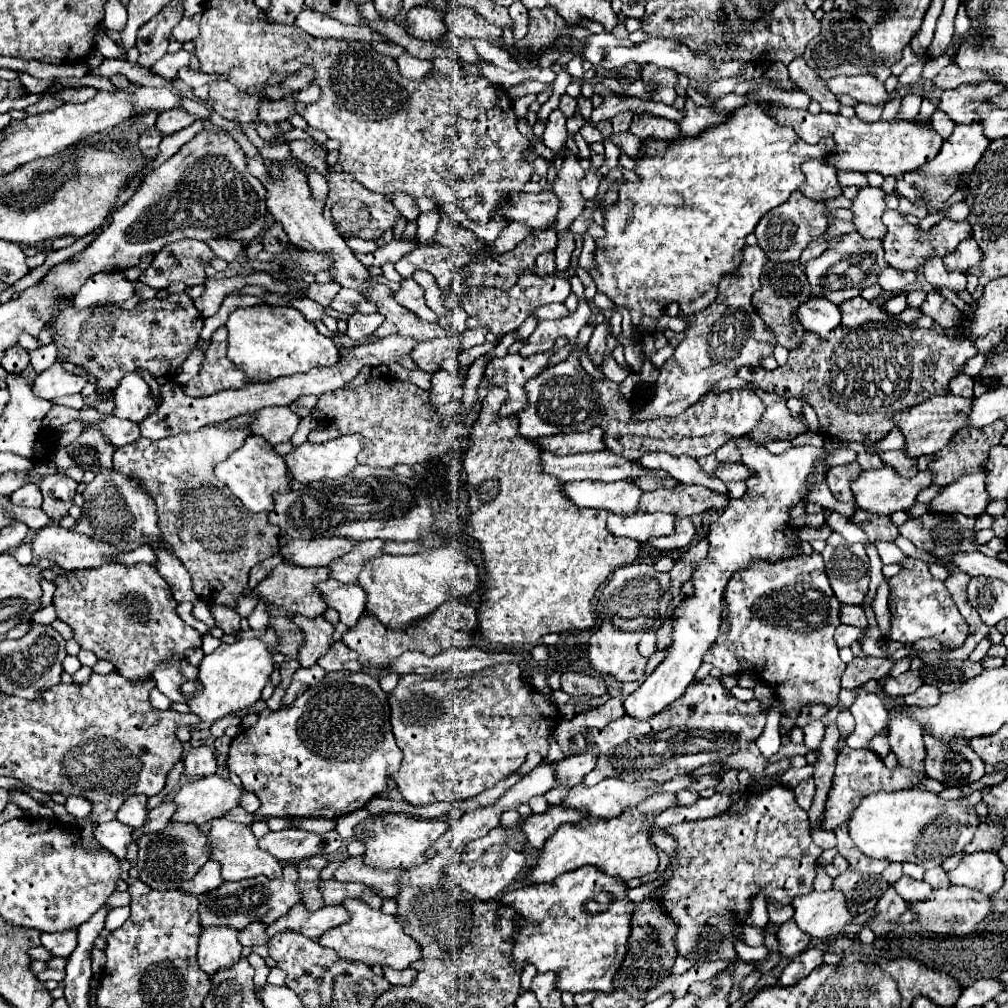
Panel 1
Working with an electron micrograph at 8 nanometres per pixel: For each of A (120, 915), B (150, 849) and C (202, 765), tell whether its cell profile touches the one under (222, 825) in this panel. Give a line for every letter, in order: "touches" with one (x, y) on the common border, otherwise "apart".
A: apart
B: touches (211, 846)
C: apart

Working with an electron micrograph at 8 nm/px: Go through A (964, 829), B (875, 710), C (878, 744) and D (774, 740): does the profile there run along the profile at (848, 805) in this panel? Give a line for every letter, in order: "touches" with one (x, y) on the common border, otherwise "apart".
A: touches (877, 792)
B: touches (856, 748)
C: touches (877, 753)
D: apart

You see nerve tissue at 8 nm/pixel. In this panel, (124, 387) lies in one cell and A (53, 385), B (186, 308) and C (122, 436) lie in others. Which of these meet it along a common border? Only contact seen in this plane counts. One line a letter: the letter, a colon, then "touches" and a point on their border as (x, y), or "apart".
A: apart
B: touches (122, 378)
C: touches (126, 419)

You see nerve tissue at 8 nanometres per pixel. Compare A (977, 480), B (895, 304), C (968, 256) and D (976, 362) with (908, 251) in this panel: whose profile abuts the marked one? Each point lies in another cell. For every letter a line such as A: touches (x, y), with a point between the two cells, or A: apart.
A: apart
B: apart
C: touches (957, 247)
D: apart

